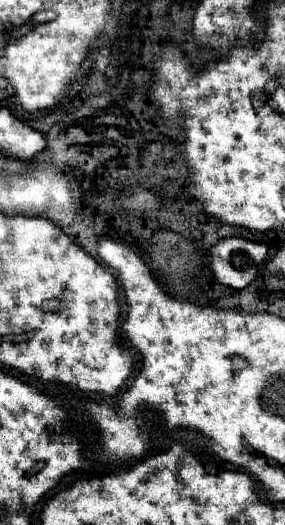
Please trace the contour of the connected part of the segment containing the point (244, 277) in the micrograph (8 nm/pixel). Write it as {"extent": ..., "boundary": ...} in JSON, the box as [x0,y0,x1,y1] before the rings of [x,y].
{"extent":[211,237,269,289],"boundary":[[[229,237],[211,247],[211,269],[219,283],[243,289],[257,279],[269,247],[239,237]]]}

